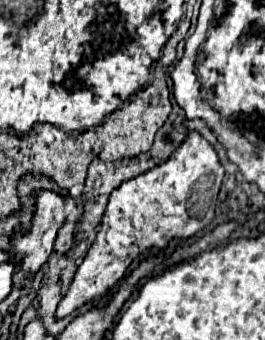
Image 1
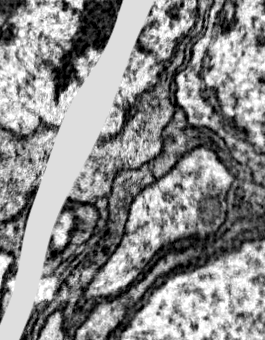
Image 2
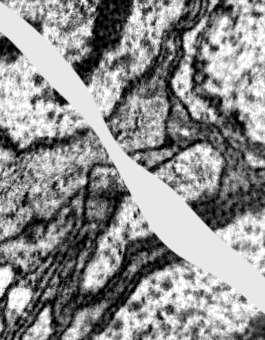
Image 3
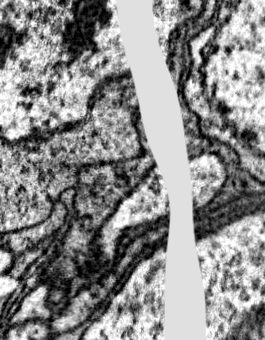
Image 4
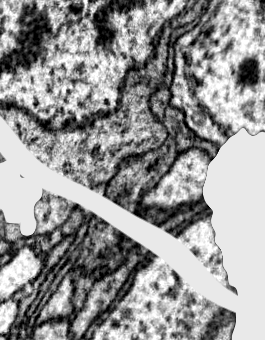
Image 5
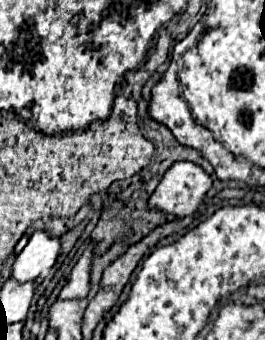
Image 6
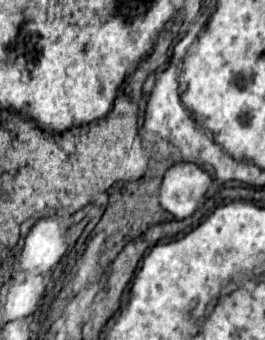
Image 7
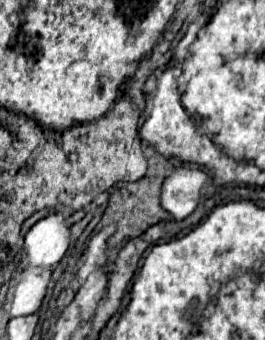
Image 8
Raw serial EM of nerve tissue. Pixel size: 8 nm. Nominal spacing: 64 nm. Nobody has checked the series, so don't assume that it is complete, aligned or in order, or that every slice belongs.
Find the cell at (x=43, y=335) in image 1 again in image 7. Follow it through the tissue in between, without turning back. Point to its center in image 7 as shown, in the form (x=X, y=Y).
(x=88, y=272)

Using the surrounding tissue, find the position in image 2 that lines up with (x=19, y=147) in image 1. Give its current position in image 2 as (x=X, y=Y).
(x=17, y=146)

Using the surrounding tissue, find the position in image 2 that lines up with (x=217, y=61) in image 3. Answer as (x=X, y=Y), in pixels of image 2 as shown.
(x=217, y=73)

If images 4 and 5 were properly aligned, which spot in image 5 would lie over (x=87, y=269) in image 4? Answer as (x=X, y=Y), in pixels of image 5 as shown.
(x=95, y=276)

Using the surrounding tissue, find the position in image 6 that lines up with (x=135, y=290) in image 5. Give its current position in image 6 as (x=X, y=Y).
(x=143, y=282)

